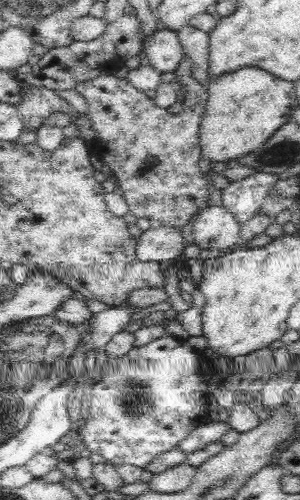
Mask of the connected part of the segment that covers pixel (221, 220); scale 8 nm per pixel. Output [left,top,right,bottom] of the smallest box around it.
[194,205,241,251]

